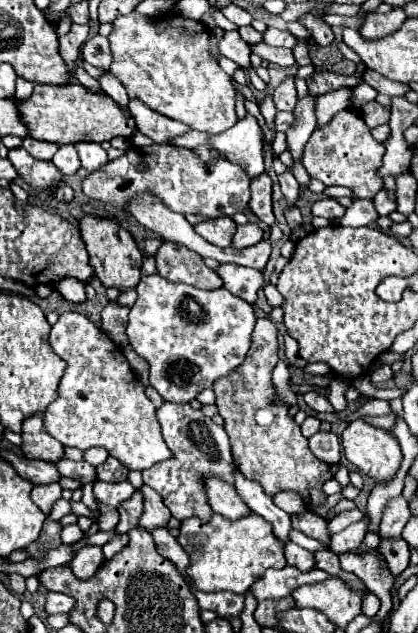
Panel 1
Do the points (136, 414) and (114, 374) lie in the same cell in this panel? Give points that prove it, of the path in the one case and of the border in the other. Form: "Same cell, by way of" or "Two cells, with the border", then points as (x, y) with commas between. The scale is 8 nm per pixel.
Same cell, by way of (123, 395)

